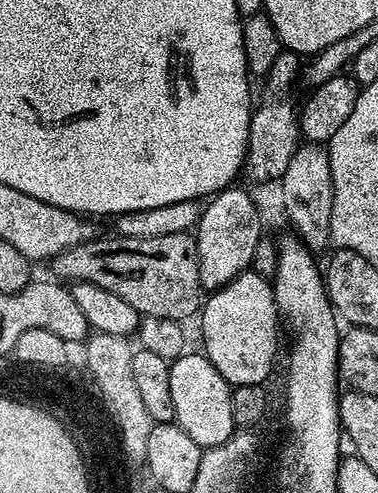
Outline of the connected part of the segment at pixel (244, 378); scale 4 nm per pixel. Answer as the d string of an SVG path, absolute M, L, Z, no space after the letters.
M243 272L234 281L227 283L222 289L212 290L204 298L199 310L200 317L201 341L205 344L203 352L215 367L215 371L219 371L219 375L223 375L223 379L228 381L230 386L265 385L268 377L273 373L273 364L277 361L279 314L272 284L258 273Z

